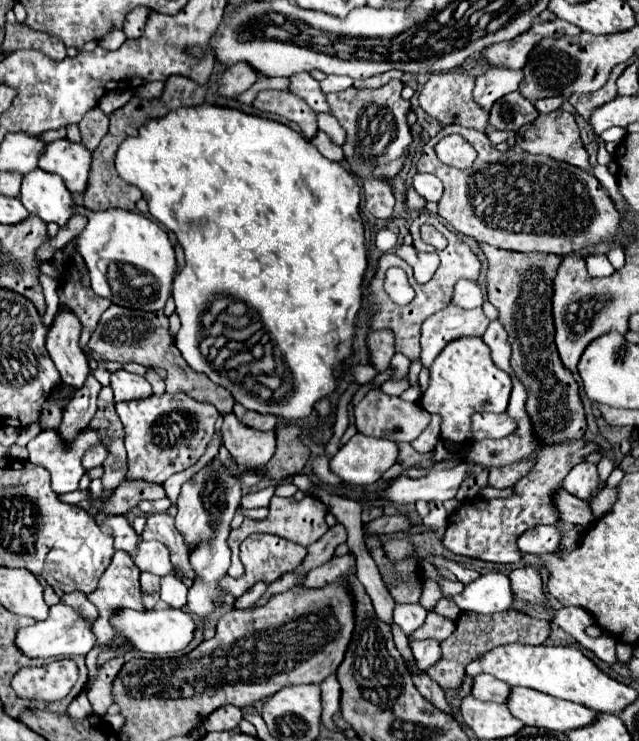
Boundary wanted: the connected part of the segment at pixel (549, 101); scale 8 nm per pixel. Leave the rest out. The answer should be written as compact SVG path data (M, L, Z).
M553 96L553 98L543 98L543 100L537 100L533 102L533 106L537 108L539 114L549 114L549 112L555 112L559 106L561 106L561 98L559 96Z

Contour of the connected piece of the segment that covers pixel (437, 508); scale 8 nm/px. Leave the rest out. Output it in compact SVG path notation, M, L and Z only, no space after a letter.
M431 501L429 506L430 512L422 519L423 524L431 528L439 536L441 541L443 541L447 528L448 513L445 510L443 504L438 501Z

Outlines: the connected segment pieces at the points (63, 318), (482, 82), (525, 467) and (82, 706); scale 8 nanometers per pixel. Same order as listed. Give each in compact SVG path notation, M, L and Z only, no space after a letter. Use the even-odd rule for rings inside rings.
M59 312L47 332L47 352L57 366L61 380L71 388L83 388L91 368L89 358L79 346L81 324L73 312Z
M489 68L483 76L479 76L475 80L475 88L473 88L473 100L483 108L483 110L491 110L493 102L503 98L505 94L517 90L521 80L521 70L515 72L507 72L507 70L499 70L499 68Z
M531 460L515 462L515 464L505 466L505 468L491 468L487 486L493 486L493 488L509 488L509 486L515 486L515 482L519 478L523 478L529 470L531 470Z
M81 692L81 696L75 698L75 700L71 702L71 706L67 708L67 714L69 714L73 720L83 720L83 718L89 716L91 712L93 712L93 710L91 710L91 704L89 704L85 692Z

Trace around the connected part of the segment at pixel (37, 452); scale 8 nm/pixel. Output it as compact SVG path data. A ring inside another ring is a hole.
M85 428L83 432L79 432L79 436L75 438L75 442L73 442L69 448L65 448L63 440L59 438L59 434L57 434L55 430L43 430L43 432L39 432L39 434L27 444L29 462L39 464L39 466L43 466L43 468L47 468L47 470L51 472L51 490L53 490L55 494L73 492L73 490L77 490L81 476L85 474L85 470L83 470L83 466L81 466L83 452L85 452L87 448L91 448L91 446L97 446L97 444L101 444L99 432L93 432L93 430L89 430L89 428Z

